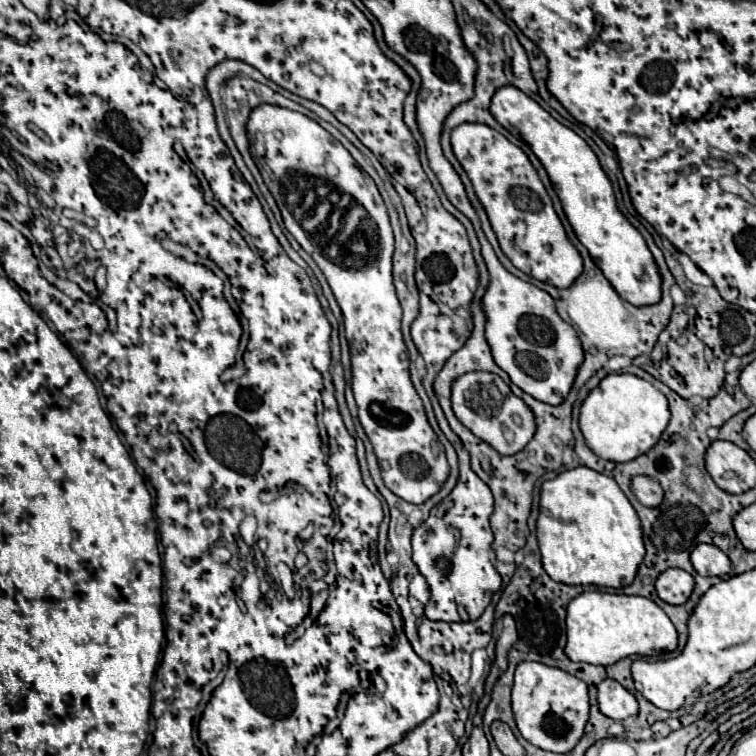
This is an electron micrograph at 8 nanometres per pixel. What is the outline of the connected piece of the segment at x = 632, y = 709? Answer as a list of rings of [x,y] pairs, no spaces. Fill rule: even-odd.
[[[605,679],[597,689],[599,689],[599,695],[597,695],[599,709],[603,715],[615,721],[621,721],[639,713],[637,699],[625,687],[621,687],[621,683],[613,679]]]

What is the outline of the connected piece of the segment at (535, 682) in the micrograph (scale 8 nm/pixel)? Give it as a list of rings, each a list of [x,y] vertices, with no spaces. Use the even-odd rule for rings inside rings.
[[[519,663],[513,685],[513,713],[519,733],[531,745],[543,751],[569,753],[579,743],[585,723],[589,721],[587,685],[561,669],[547,667],[543,663]]]

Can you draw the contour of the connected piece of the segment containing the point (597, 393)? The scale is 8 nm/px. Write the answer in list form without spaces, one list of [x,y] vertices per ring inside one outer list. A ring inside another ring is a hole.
[[[611,373],[607,375],[583,401],[579,429],[585,437],[587,447],[601,459],[607,461],[633,461],[645,451],[653,449],[661,433],[669,423],[667,397],[655,389],[651,383],[639,379],[637,375]]]

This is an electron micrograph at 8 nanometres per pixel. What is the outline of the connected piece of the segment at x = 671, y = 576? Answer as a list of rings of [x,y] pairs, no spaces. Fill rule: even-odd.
[[[667,569],[657,577],[657,595],[669,605],[683,605],[695,587],[693,577],[681,569]]]

